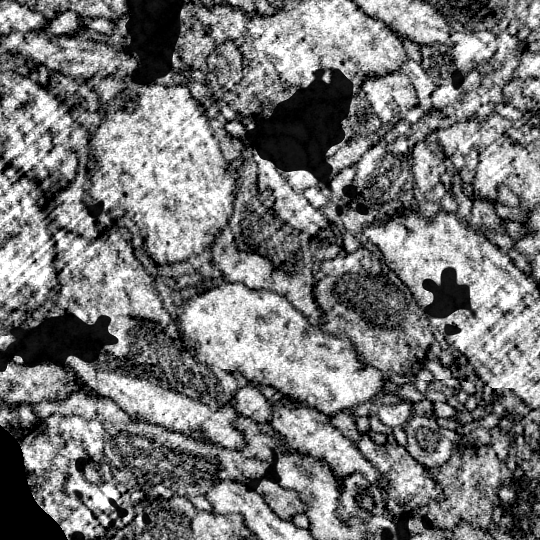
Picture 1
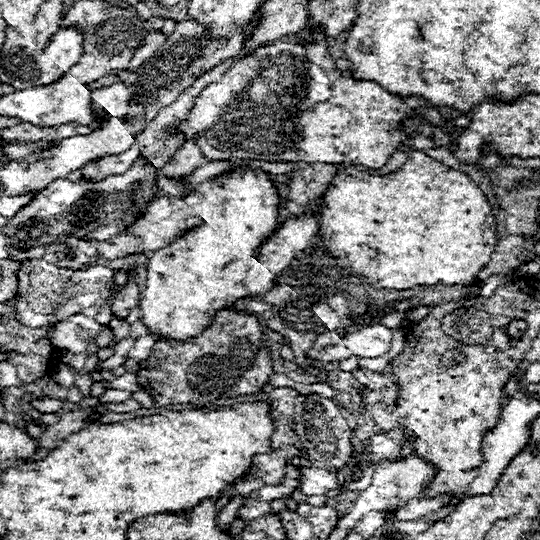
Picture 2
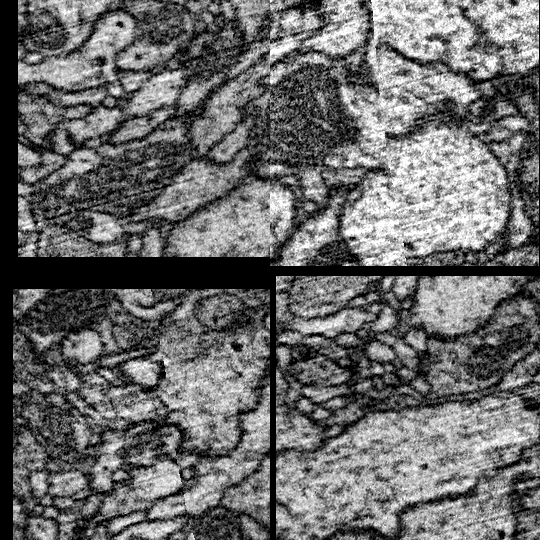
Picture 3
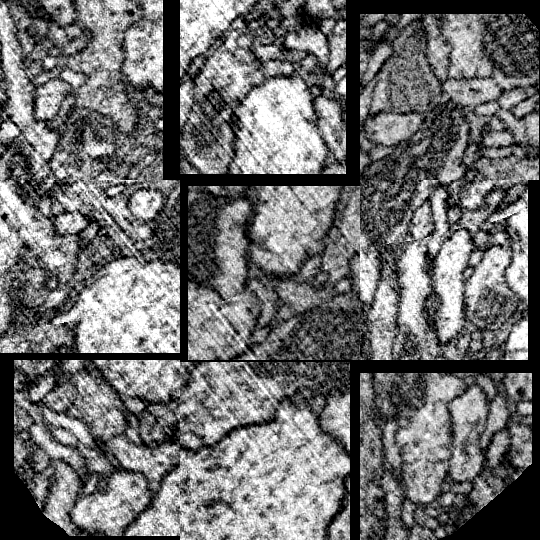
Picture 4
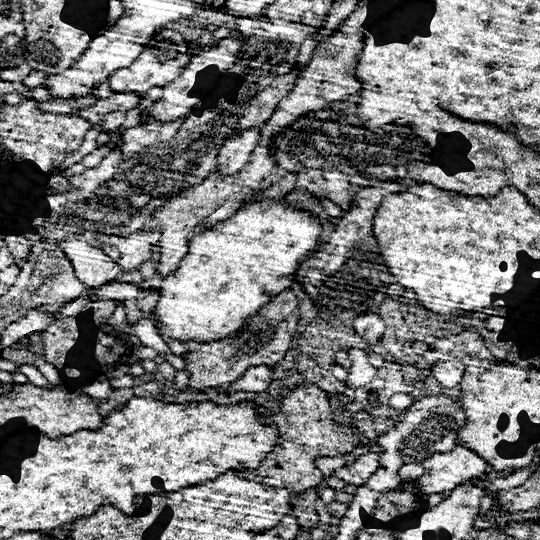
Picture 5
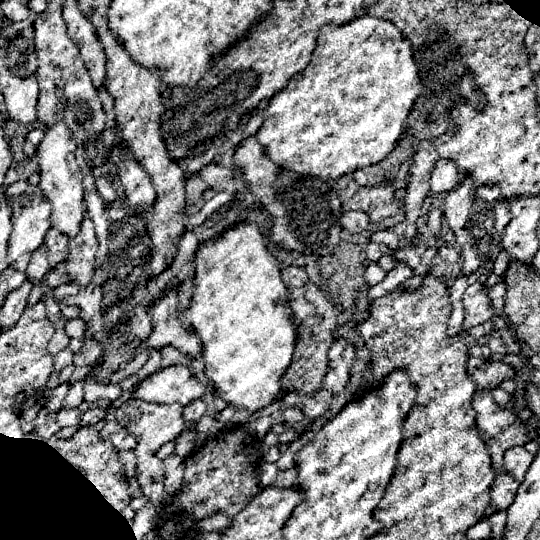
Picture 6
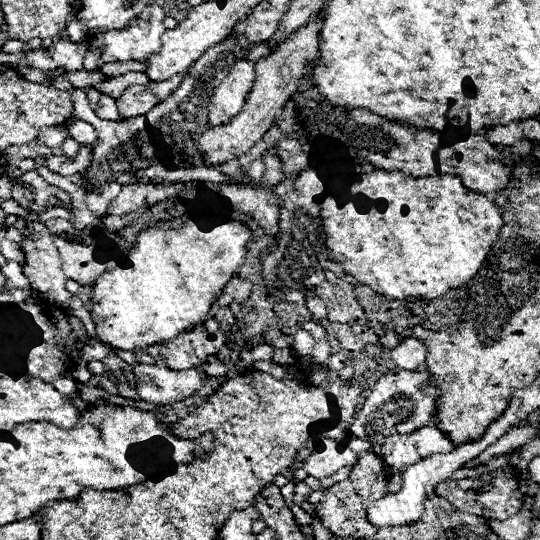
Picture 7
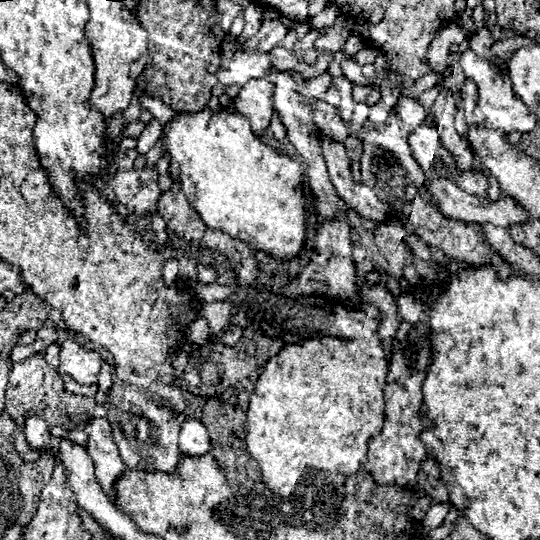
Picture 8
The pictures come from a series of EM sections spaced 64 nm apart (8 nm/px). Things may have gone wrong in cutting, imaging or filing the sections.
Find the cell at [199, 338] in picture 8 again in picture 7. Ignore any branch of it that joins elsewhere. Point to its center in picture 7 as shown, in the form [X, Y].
[304, 342]

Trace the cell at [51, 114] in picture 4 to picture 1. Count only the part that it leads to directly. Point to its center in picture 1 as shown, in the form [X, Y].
[429, 165]

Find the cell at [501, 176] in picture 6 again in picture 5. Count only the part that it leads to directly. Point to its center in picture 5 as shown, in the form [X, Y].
[507, 401]

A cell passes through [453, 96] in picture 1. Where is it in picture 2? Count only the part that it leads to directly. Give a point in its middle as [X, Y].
[369, 524]

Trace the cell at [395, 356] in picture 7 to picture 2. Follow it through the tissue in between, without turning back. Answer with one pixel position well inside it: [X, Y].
[374, 342]

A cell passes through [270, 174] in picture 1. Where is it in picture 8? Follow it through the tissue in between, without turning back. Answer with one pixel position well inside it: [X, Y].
[232, 335]

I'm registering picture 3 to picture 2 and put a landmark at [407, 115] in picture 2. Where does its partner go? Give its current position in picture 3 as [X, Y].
[424, 82]

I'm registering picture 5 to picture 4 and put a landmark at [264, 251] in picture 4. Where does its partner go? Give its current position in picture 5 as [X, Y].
[310, 233]

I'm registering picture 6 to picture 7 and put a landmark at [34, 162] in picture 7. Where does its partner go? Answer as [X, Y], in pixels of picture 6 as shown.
[72, 370]

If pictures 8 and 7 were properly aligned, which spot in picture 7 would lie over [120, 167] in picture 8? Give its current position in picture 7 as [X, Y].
[139, 405]

